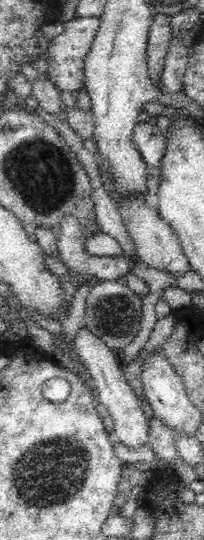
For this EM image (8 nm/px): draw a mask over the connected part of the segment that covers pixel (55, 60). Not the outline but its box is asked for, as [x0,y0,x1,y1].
[41,17,101,92]

